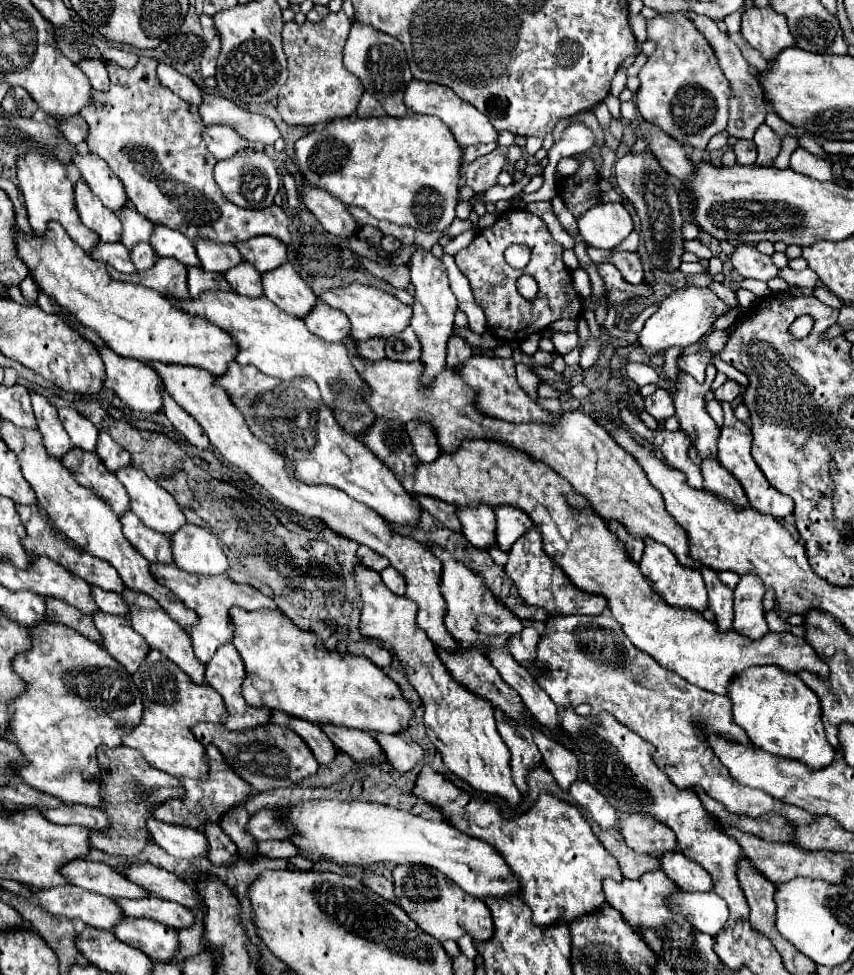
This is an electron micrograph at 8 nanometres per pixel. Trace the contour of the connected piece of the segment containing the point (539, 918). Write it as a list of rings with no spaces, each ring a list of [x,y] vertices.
[[[422,766],[412,792],[448,816],[454,828],[484,840],[500,852],[520,880],[520,898],[530,906],[532,920],[540,928],[558,920],[570,924],[574,916],[598,910],[606,902],[602,880],[608,876],[622,880],[618,860],[600,844],[582,810],[552,794],[540,794],[526,812],[506,818],[496,802],[474,798],[430,766]]]

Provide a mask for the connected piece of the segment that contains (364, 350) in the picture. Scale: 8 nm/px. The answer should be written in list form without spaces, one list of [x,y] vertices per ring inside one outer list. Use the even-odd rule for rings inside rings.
[[[380,338],[364,340],[358,344],[358,354],[366,360],[382,360],[386,356],[384,346],[386,346],[386,340],[380,340]]]

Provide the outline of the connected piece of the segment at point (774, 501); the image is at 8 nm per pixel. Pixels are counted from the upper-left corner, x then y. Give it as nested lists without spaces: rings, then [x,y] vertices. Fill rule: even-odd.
[[[724,402],[724,426],[720,430],[720,438],[718,438],[718,462],[730,472],[734,474],[734,478],[742,484],[750,506],[756,508],[762,514],[770,514],[774,518],[786,518],[788,514],[792,514],[794,510],[794,500],[790,496],[780,494],[776,488],[770,486],[770,482],[766,480],[766,476],[762,474],[762,470],[756,466],[752,454],[750,454],[750,446],[752,446],[752,432],[746,424],[742,424],[732,410],[730,402]]]

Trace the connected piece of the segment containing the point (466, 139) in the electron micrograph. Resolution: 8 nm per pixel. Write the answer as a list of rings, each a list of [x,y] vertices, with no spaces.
[[[412,80],[408,86],[406,86],[406,92],[404,92],[404,104],[410,112],[414,114],[432,114],[432,116],[438,116],[446,126],[448,130],[452,132],[454,140],[466,148],[466,146],[472,146],[472,144],[482,144],[482,142],[496,142],[498,140],[498,130],[490,124],[490,120],[478,112],[472,104],[464,102],[462,98],[458,98],[448,86],[440,86],[436,82],[420,82],[420,80]]]

